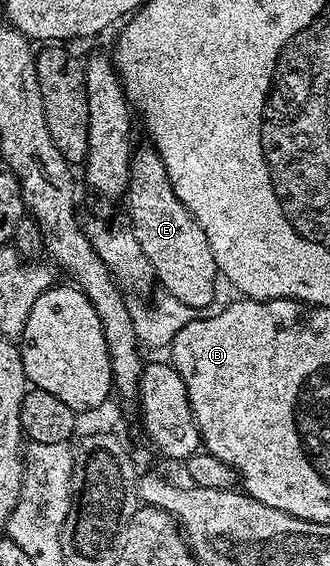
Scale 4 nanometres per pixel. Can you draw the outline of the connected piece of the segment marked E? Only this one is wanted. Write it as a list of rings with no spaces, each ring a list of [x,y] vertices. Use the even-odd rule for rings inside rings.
[[[144,144],[132,151],[129,159],[129,187],[125,189],[123,202],[129,205],[127,217],[135,232],[135,240],[143,248],[143,256],[151,260],[156,285],[182,304],[200,312],[213,302],[217,294],[219,271],[207,232],[193,219],[188,210],[175,196],[167,176],[167,168],[152,145]]]

